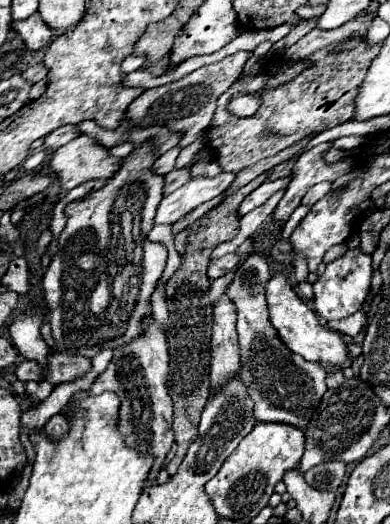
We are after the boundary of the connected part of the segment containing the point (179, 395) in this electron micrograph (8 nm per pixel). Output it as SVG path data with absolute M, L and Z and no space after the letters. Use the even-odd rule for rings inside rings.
M260 175L248 185L240 187L236 193L228 195L218 207L204 213L200 219L190 223L184 231L180 231L174 239L174 247L182 259L178 271L170 277L166 285L166 301L170 311L170 335L168 335L168 353L170 353L170 375L168 375L168 393L174 403L174 437L178 443L178 451L174 459L168 463L168 473L174 475L178 465L182 463L188 445L196 439L198 421L204 405L210 397L210 337L212 337L212 303L208 299L210 281L206 277L206 267L210 261L210 253L216 245L230 241L236 237L240 227L240 217L236 215L240 201L262 185L266 177Z

